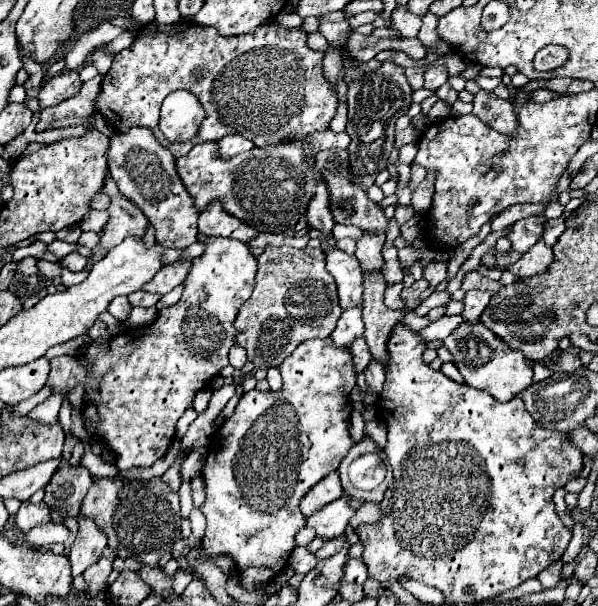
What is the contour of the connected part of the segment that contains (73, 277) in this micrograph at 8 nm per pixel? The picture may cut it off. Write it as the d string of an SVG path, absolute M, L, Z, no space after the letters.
M62 268L60 277L62 279L62 283L66 287L71 287L72 285L76 285L84 281L84 279L86 279L88 274L89 274L89 271L87 271L86 269L80 272L72 272L72 271L69 271L68 269Z

